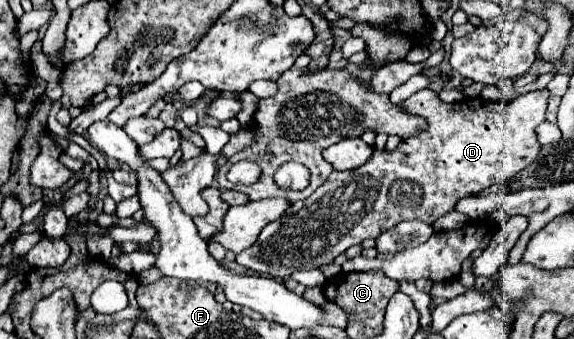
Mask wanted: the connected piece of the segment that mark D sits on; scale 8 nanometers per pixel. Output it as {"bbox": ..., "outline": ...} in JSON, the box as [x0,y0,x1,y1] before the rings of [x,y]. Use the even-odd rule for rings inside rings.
{"bbox":[237,88,549,278],"outline":[[[429,88],[415,92],[401,106],[429,120],[425,134],[403,140],[395,152],[375,150],[369,162],[355,170],[331,172],[317,192],[291,206],[289,216],[267,224],[257,242],[237,254],[237,262],[263,276],[285,278],[295,270],[329,264],[349,246],[377,238],[403,220],[433,224],[439,216],[451,212],[459,198],[475,196],[493,184],[513,178],[537,158],[541,144],[535,128],[545,122],[547,98],[549,92],[543,88],[509,104],[483,98],[445,104]]]}

